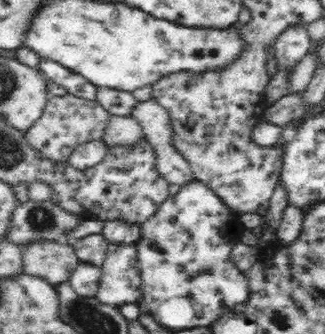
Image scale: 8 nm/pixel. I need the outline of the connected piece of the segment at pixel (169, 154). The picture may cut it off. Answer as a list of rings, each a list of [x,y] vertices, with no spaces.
[[[149,98],[137,105],[131,115],[143,128],[143,138],[150,145],[154,154],[154,166],[158,174],[169,184],[179,186],[186,181],[195,179],[189,160],[177,150],[173,144],[175,128],[169,109],[161,105],[157,98]]]

